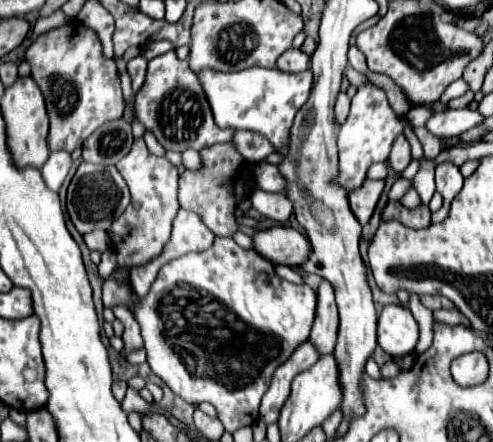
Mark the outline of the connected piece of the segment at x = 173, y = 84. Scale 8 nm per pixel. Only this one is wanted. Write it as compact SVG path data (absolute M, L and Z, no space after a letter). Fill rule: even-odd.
M174 52L156 56L148 62L146 84L136 94L136 118L166 150L176 152L184 152L188 148L204 150L218 142L230 142L234 134L230 128L218 128L214 124L214 116L198 76L190 70L188 60L178 60Z

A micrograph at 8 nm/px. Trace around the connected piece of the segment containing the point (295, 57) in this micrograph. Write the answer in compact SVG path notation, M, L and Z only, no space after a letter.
M290 48L286 50L280 58L278 58L278 64L276 64L280 70L284 72L304 72L304 68L308 70L310 68L310 56L304 54L302 50L296 50L296 48Z

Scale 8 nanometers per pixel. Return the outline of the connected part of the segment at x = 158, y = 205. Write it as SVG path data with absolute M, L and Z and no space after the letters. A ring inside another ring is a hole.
M142 138L134 140L132 150L126 158L116 164L122 178L128 182L132 202L130 208L120 216L112 228L108 230L112 238L112 246L118 254L118 266L142 266L160 256L164 244L168 244L168 236L172 230L172 220L176 218L178 204L178 168L170 164L166 158L158 158L148 152L146 142Z

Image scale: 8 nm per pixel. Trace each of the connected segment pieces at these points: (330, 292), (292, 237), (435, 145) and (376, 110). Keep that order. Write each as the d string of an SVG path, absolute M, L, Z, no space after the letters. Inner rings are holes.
M322 282L318 290L318 312L314 320L314 328L310 334L310 342L316 348L318 356L334 354L338 338L338 310L334 302L334 288L330 282Z
M272 226L254 234L254 250L274 264L300 266L310 258L312 244L294 228Z
M414 128L414 134L424 146L424 152L440 152L440 138L428 132L428 128Z
M366 82L357 89L356 96L352 98L352 108L346 118L346 122L340 128L338 138L338 176L334 182L342 186L348 192L354 192L362 188L366 180L366 172L374 162L384 162L390 156L392 144L398 136L404 134L404 124L400 122L400 116L392 110L388 104L388 98L382 88L374 86L372 82Z

